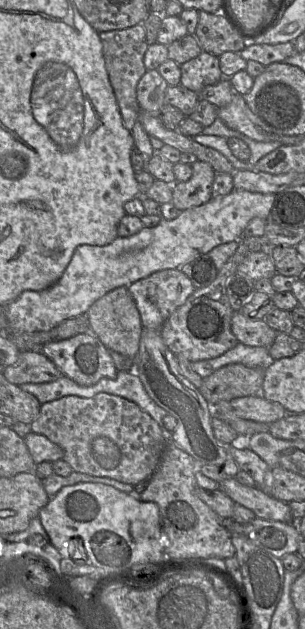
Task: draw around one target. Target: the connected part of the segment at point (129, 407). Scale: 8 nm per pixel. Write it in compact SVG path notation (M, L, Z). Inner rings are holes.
M98 393L90 398L70 395L41 404L37 418L30 424L30 431L45 436L61 447L64 451L62 460L68 463L74 472L108 477L133 486L152 476L167 443L158 424L149 414L135 403L108 393Z

